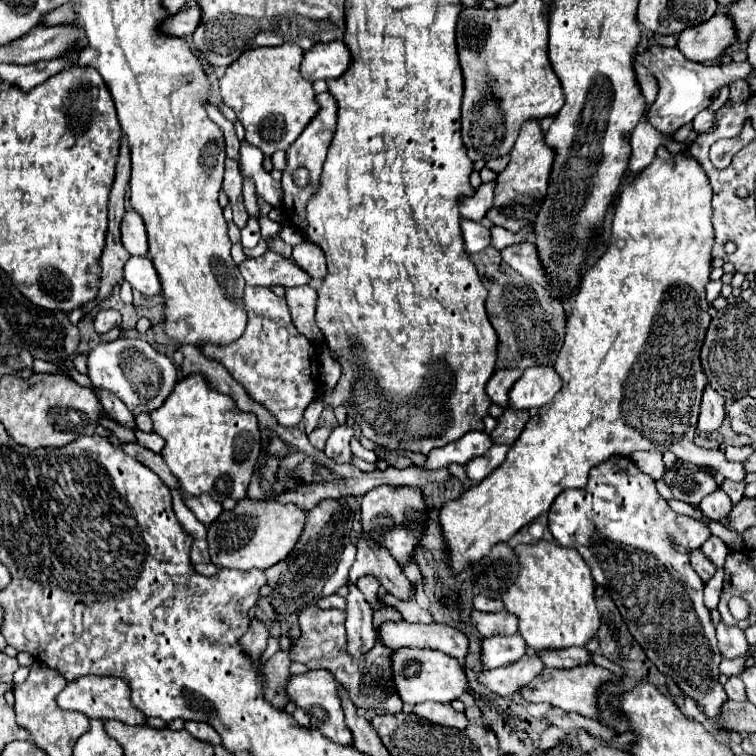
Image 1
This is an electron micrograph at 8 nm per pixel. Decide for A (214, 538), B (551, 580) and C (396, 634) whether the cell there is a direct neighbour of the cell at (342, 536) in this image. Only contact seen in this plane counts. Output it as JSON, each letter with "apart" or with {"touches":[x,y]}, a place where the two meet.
{"A":{"touches":[294,546]},"B":"apart","C":"apart"}

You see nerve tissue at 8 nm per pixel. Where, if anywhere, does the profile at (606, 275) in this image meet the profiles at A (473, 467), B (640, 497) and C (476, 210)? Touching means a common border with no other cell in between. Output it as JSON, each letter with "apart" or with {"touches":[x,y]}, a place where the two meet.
{"A":{"touches":[495,469]},"B":{"touches":[587,479]},"C":"apart"}

